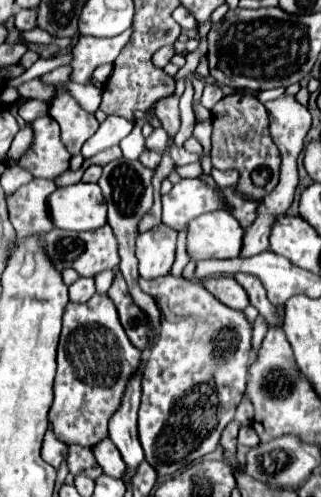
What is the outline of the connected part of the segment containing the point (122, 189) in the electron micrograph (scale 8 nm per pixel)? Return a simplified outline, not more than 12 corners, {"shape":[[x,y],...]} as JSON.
{"shape":[[111,161],[99,187],[119,241],[119,269],[131,297],[159,331],[159,309],[139,291],[135,239],[153,205],[155,171]]}

